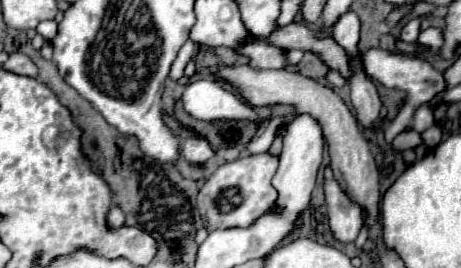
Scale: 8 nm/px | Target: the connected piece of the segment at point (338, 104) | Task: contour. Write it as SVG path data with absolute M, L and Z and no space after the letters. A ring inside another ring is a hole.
M240 65L236 69L232 67L220 67L220 77L230 81L232 85L238 87L238 93L246 97L254 107L264 107L264 105L290 105L296 109L296 113L308 113L314 117L324 133L324 139L328 143L330 159L332 159L332 171L338 179L338 183L348 191L352 201L356 201L360 207L368 211L368 229L370 237L378 237L380 241L380 225L376 223L376 213L378 213L378 201L380 201L380 191L378 191L378 167L374 163L374 149L370 141L362 135L356 117L352 111L346 107L346 103L336 95L330 87L304 77L296 71L286 71L286 69L268 69L268 71L256 71L248 65Z

